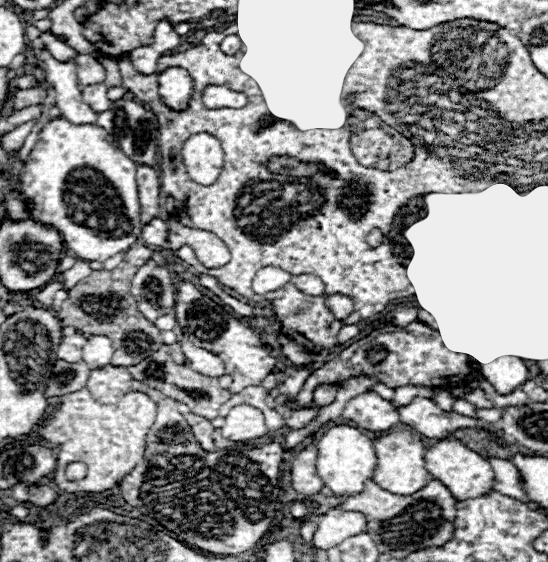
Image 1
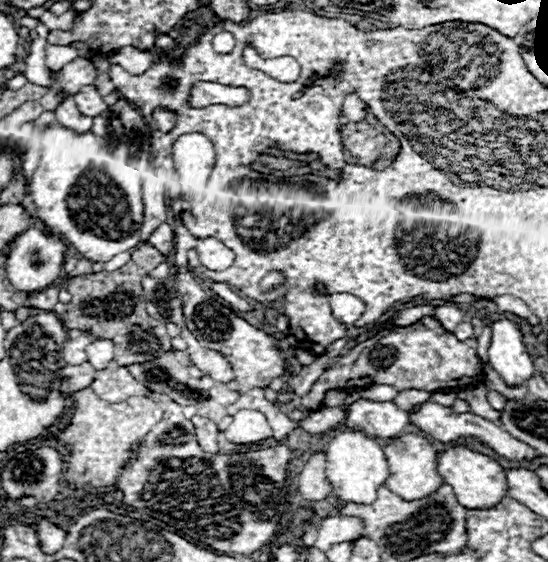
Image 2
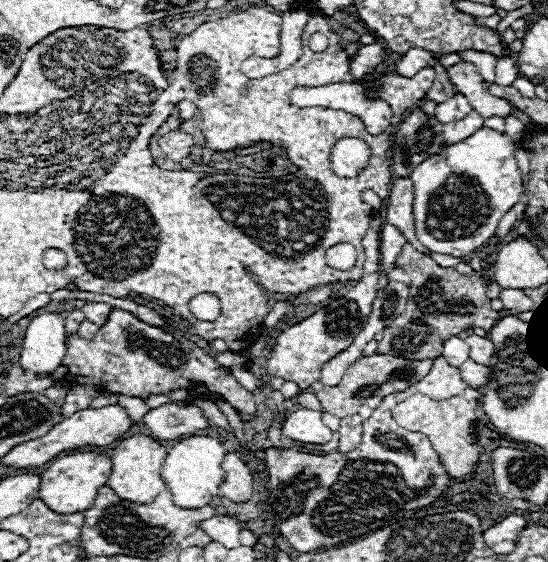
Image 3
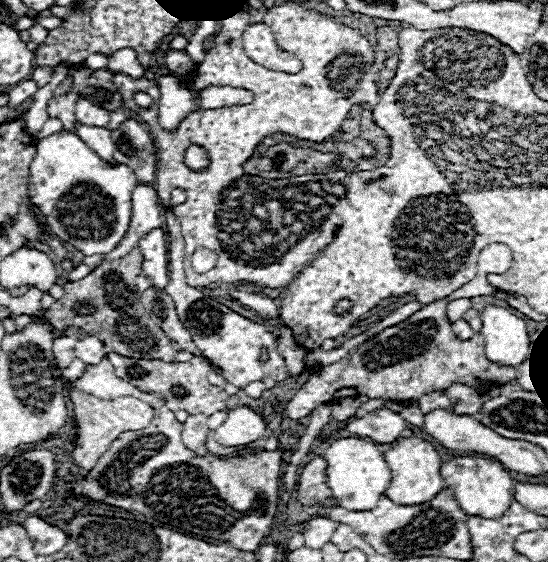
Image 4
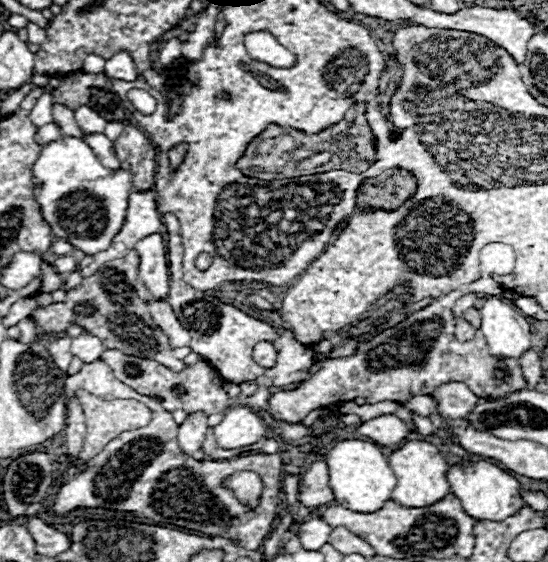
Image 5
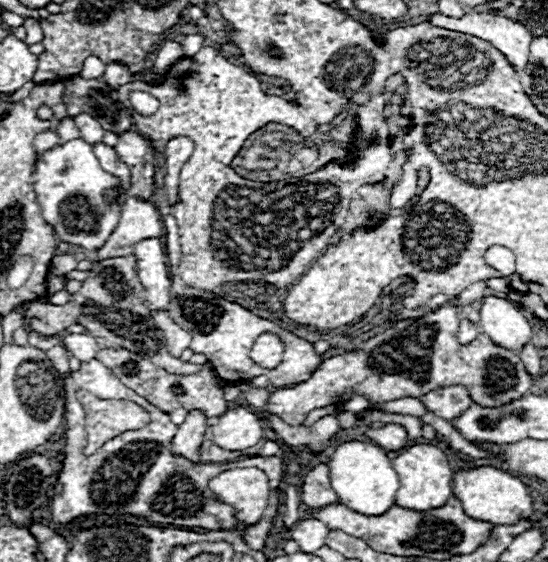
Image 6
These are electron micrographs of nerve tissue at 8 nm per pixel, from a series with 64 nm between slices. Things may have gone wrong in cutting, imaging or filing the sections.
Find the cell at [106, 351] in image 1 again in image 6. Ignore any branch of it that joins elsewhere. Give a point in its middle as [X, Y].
[83, 345]

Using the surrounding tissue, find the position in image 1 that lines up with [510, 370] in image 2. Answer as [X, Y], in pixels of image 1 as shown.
[504, 369]

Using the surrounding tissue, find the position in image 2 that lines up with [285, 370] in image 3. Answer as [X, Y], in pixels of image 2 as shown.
[268, 371]

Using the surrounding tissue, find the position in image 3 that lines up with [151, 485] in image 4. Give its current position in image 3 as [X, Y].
[396, 485]

